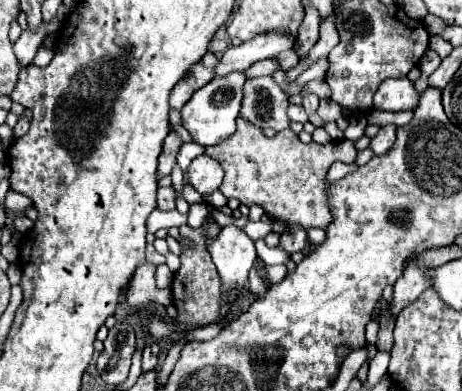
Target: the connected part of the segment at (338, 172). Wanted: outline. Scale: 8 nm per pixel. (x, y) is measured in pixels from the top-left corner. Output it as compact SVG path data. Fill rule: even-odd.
M335 162L329 169L327 173L327 181L334 182L343 178L344 176L356 171L358 165L354 162L352 164L345 164L342 162Z

